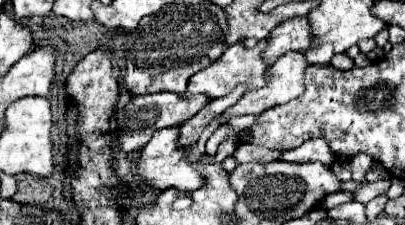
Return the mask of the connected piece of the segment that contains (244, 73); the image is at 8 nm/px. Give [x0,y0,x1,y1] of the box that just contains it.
[188,40,266,98]

